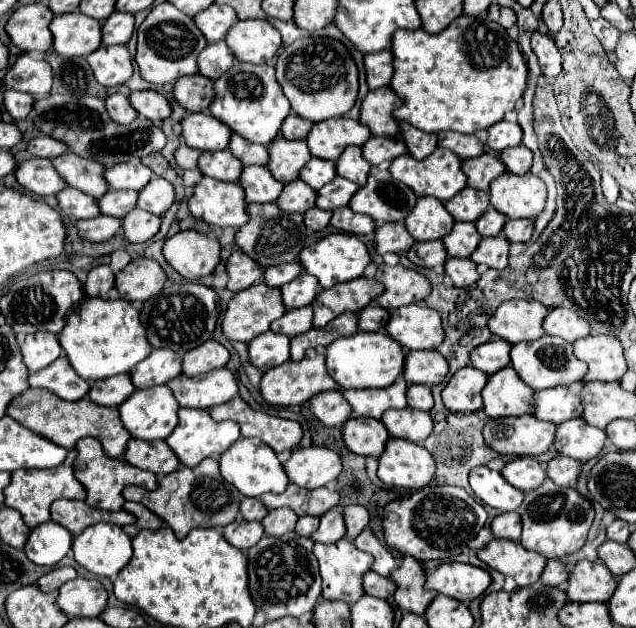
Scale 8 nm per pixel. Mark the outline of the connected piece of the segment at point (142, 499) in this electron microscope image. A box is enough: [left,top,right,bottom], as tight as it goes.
[122,459,242,539]

